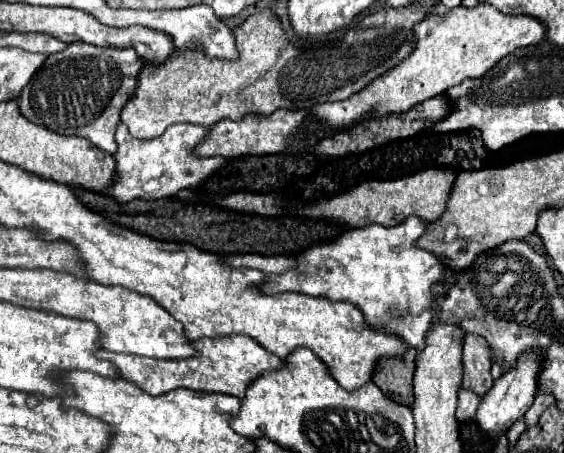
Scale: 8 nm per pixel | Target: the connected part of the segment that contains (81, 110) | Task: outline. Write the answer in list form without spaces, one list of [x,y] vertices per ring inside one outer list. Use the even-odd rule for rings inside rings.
[[[80,41],[70,43],[64,51],[50,55],[40,67],[40,71],[36,71],[36,75],[24,87],[18,99],[20,113],[28,121],[42,125],[54,133],[84,137],[94,147],[106,153],[114,153],[116,151],[114,131],[116,131],[116,125],[120,123],[120,111],[124,103],[136,93],[136,75],[140,73],[142,65],[144,61],[132,49],[100,49],[88,43],[80,43]]]

